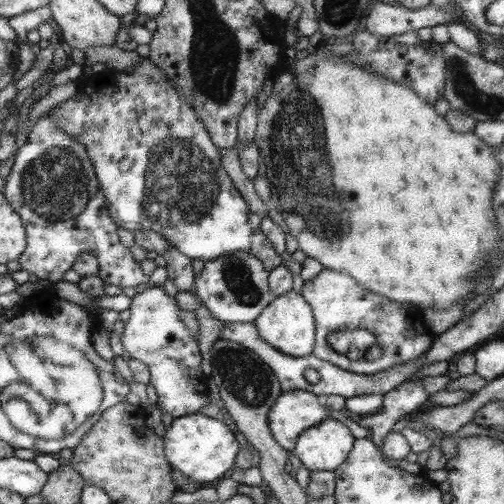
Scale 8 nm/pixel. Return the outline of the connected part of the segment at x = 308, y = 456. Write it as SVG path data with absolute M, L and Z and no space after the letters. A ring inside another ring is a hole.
M331 417L310 426L299 434L292 454L308 471L335 471L343 465L351 451L353 436L349 430Z

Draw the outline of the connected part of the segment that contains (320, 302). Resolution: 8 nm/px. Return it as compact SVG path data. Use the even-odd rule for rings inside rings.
M322 269L315 277L305 281L301 295L309 303L314 315L314 348L312 355L319 360L334 363L343 370L355 374L373 374L395 366L419 354L433 344L433 336L423 324L420 308L410 302L398 303L383 295L368 291L347 273ZM365 329L375 337L375 346L381 348L381 356L374 361L350 361L343 356L327 356L327 334L336 330Z

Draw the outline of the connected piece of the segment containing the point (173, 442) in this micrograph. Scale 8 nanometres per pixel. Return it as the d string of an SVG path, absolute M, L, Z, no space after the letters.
M199 412L174 418L163 431L162 446L170 469L179 471L189 482L198 486L211 485L211 480L219 478L229 468L233 469L235 454L239 450L235 438L221 421L217 422L213 417Z

